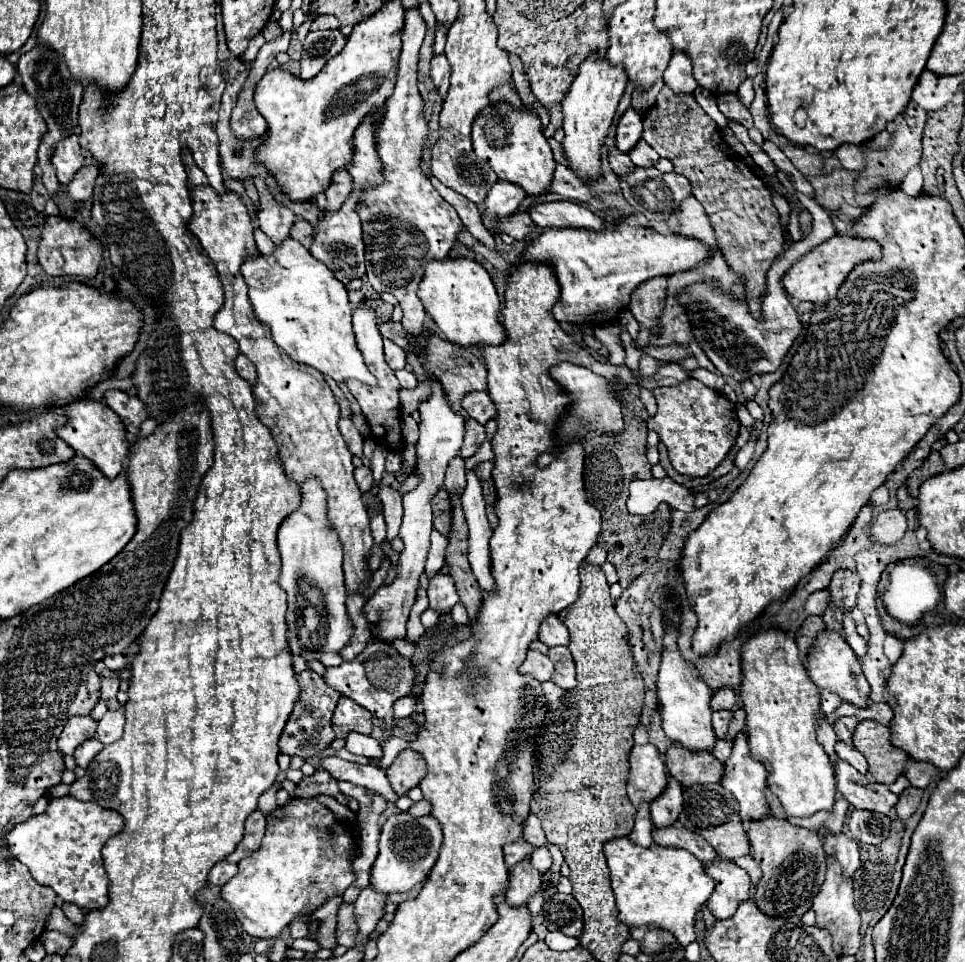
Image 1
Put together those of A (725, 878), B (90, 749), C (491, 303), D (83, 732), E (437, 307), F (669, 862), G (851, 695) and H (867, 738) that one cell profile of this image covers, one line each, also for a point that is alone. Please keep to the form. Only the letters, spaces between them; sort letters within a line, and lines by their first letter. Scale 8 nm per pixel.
A
B
C E
D
F
G
H

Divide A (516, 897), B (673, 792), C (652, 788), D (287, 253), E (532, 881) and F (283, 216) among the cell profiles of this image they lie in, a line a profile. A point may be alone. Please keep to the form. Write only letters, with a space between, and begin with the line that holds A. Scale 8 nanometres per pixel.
A E
B
C
D
F

